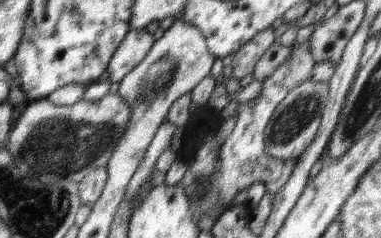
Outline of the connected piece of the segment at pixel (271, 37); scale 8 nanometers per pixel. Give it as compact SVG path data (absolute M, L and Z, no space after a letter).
M271 27L256 33L245 45L241 46L241 49L233 54L233 72L231 73L233 79L241 80L253 73L255 65L263 53L277 40L273 31L274 29Z

